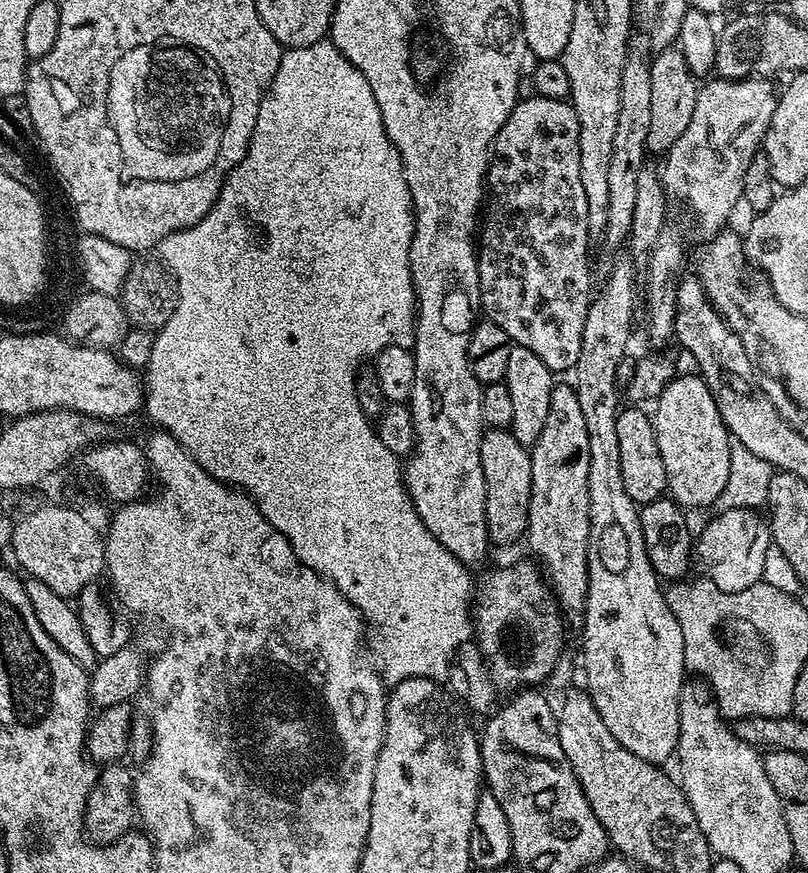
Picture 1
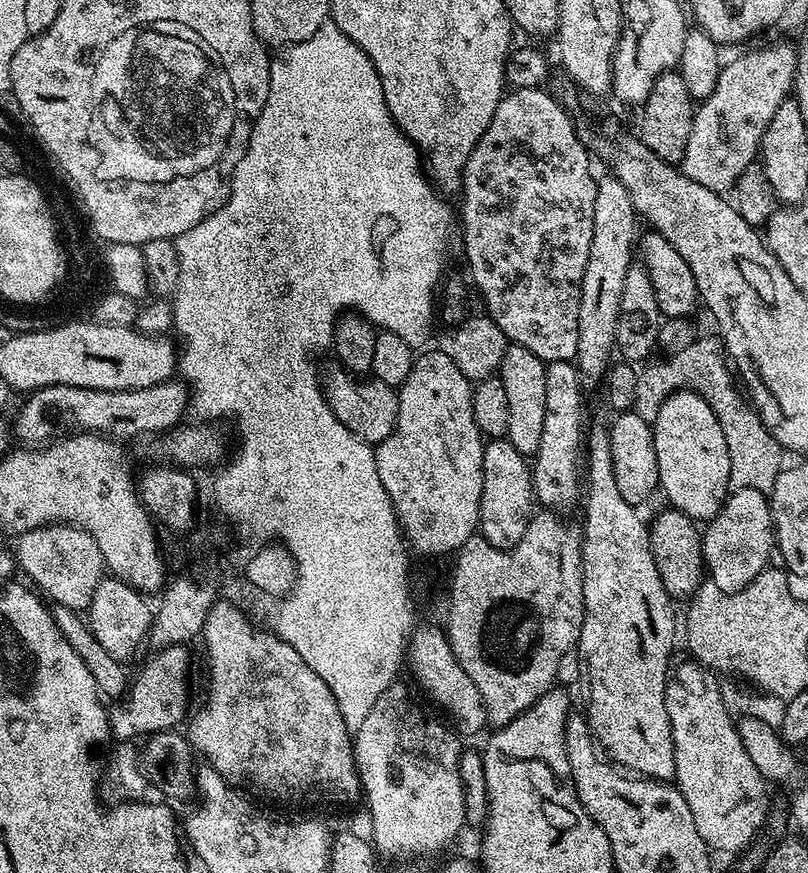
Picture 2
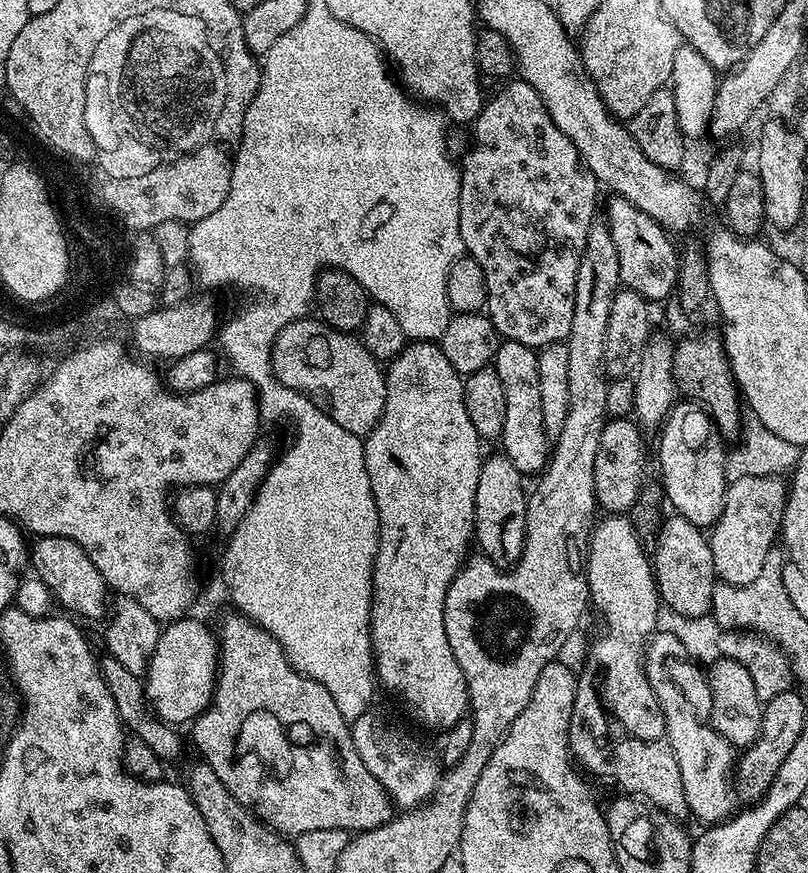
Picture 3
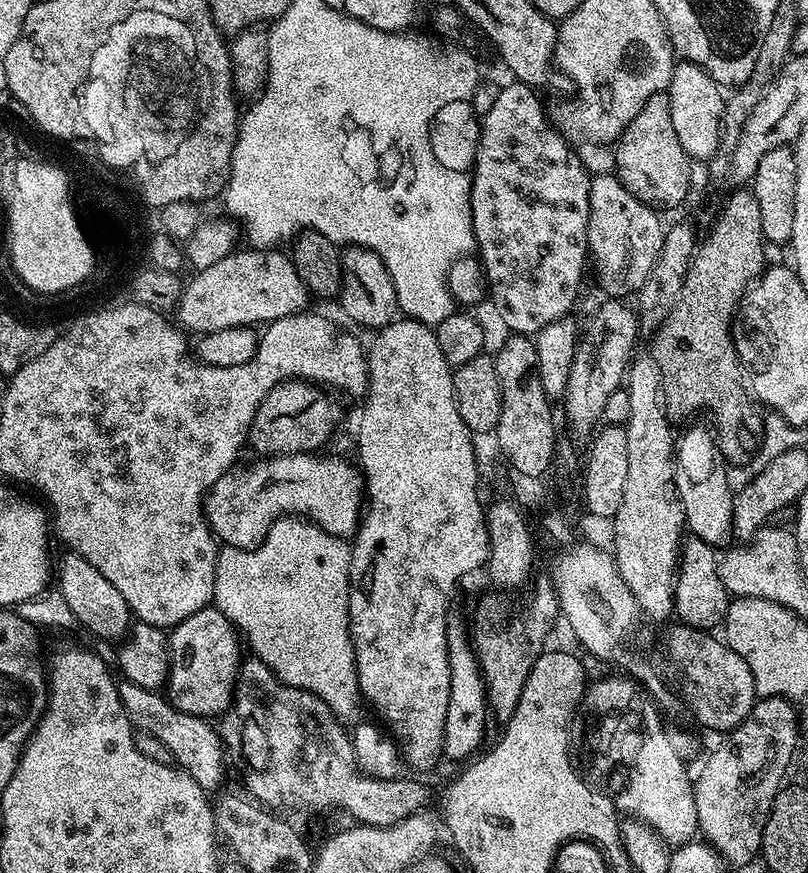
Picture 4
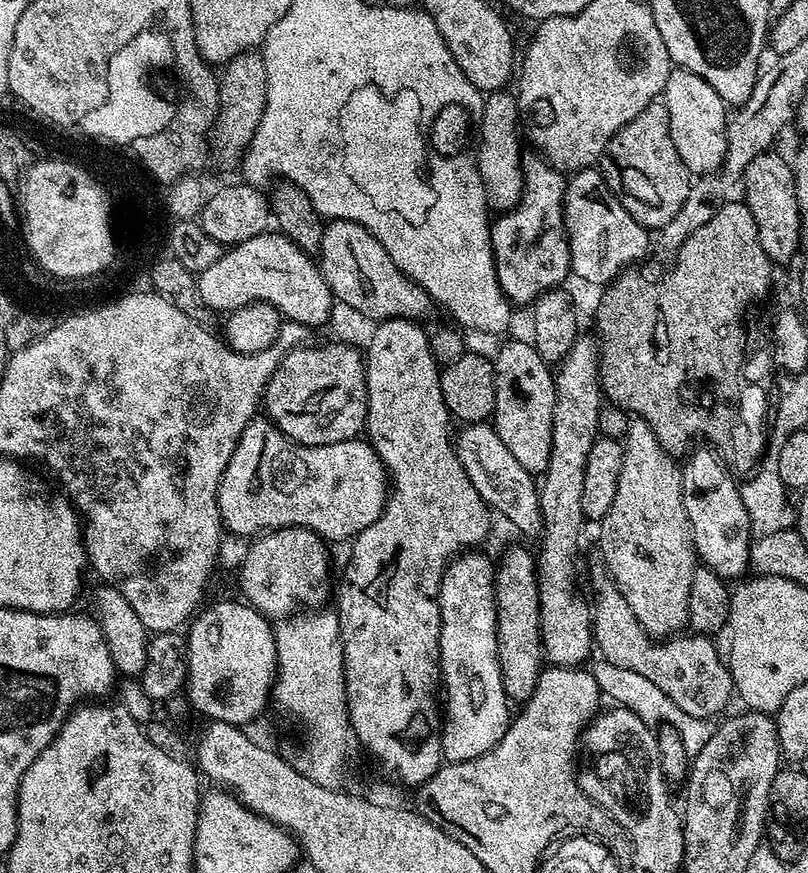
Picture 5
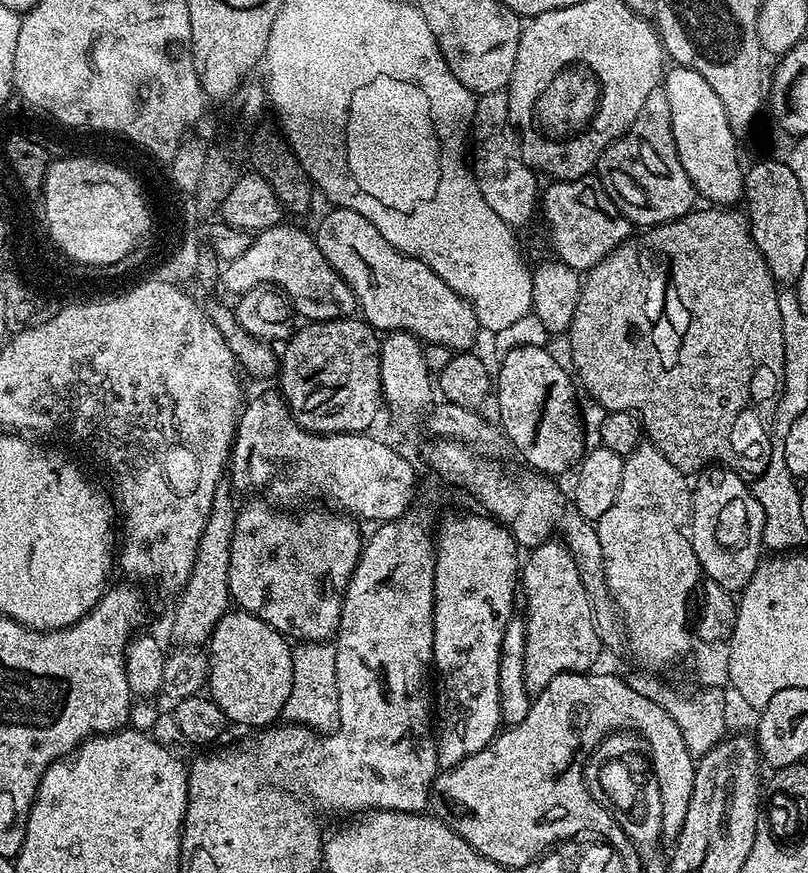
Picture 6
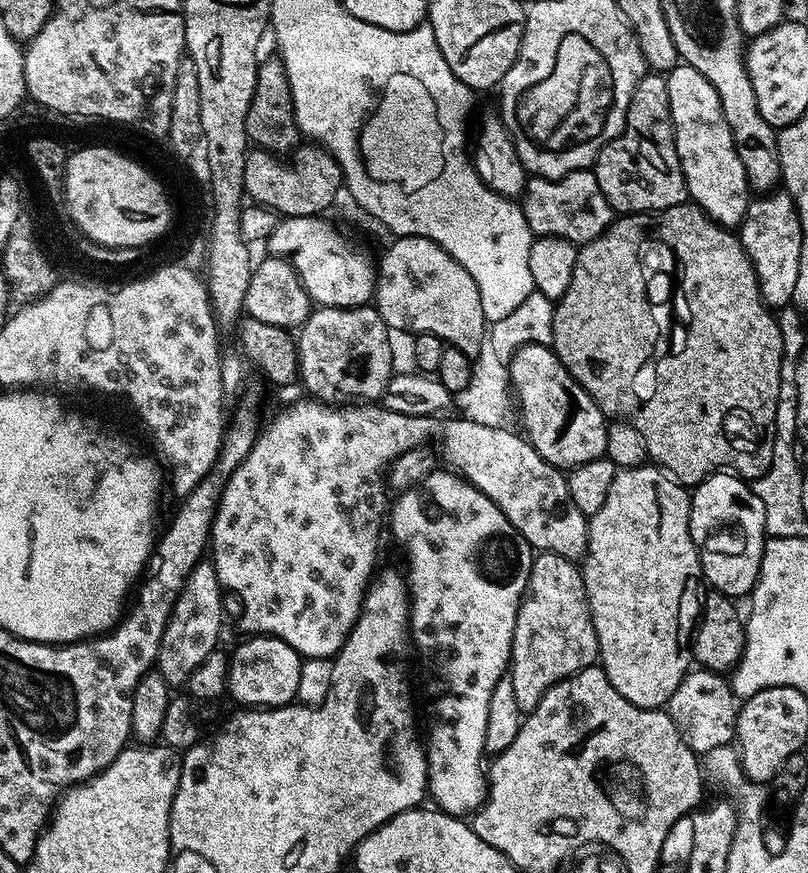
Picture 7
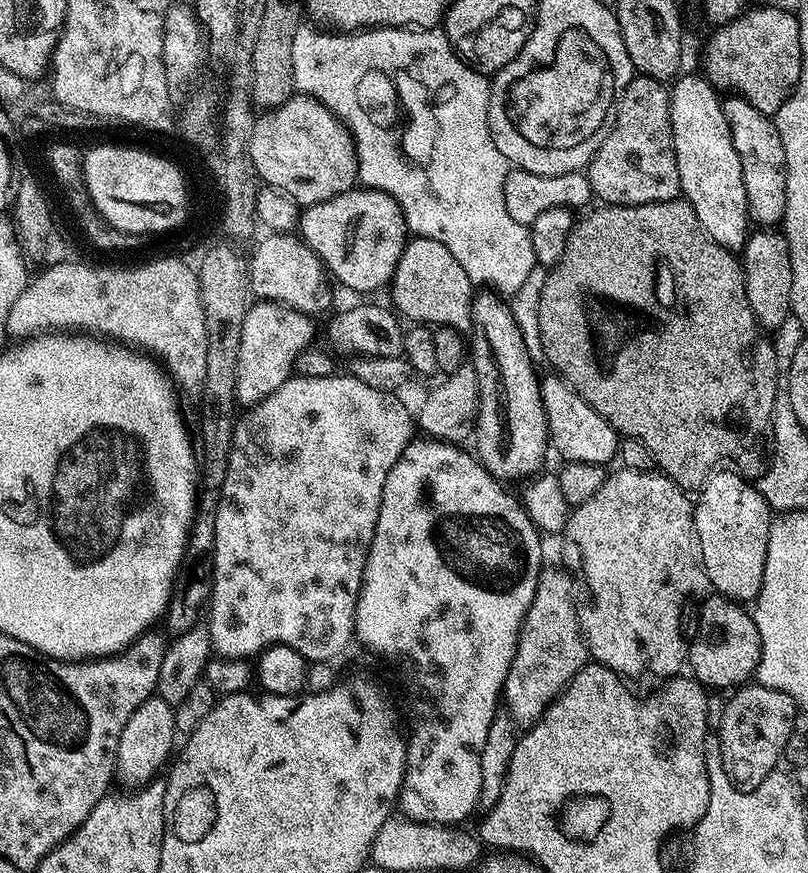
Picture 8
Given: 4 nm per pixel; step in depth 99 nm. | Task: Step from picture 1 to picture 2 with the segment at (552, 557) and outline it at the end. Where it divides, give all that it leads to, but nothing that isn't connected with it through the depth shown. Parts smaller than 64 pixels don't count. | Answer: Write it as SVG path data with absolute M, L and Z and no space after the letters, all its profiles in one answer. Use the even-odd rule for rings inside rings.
M563 360L554 362L546 367L546 402L544 415L539 417L540 441L536 444L536 461L531 461L532 491L535 499L540 500L545 509L557 514L564 514L567 508L572 508L582 496L582 437L586 432L586 419L584 420L584 396L580 393L582 381L575 363Z

